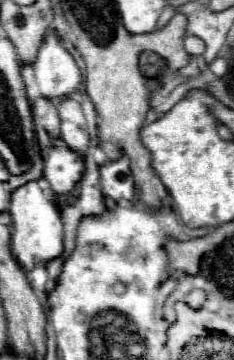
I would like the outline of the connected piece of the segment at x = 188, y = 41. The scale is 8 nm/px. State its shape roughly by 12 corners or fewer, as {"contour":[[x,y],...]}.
{"contour":[[196,36],[184,38],[184,48],[192,56],[206,50],[204,42]]}

